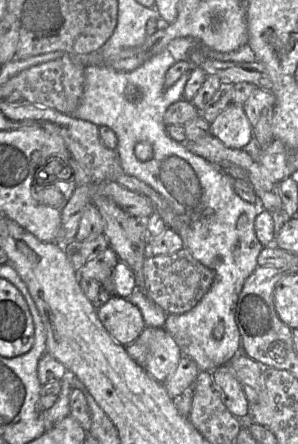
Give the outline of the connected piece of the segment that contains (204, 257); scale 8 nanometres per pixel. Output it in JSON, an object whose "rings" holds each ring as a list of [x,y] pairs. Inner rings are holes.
{"rings":[[[165,49],[131,72],[117,71],[105,65],[87,66],[84,73],[83,94],[72,116],[97,126],[108,126],[115,132],[118,139],[115,150],[118,153],[123,172],[145,183],[169,202],[174,211],[182,217],[182,228],[179,229],[178,235],[182,239],[183,247],[198,262],[214,271],[214,281],[208,292],[194,308],[183,314],[167,314],[140,289],[136,289],[127,298],[140,310],[145,326],[164,328],[181,348],[183,355],[194,360],[200,371],[212,372],[219,366],[227,365],[237,354],[241,353],[241,336],[235,322],[235,307],[243,284],[258,266],[257,257],[264,248],[254,230],[254,222],[260,206],[250,204],[235,193],[233,177],[193,153],[186,143],[176,142],[166,133],[166,126],[163,122],[164,113],[170,105],[183,99],[184,88],[190,77],[190,72],[184,73],[171,87],[165,87],[166,72],[175,63],[175,59]],[[139,142],[148,142],[152,145],[153,157],[149,161],[143,162],[136,158],[134,148]],[[243,213],[247,216],[247,224],[244,228],[238,229],[236,227],[237,218]],[[218,324],[224,326],[224,334],[221,339],[216,339],[213,335],[213,330]]]}

